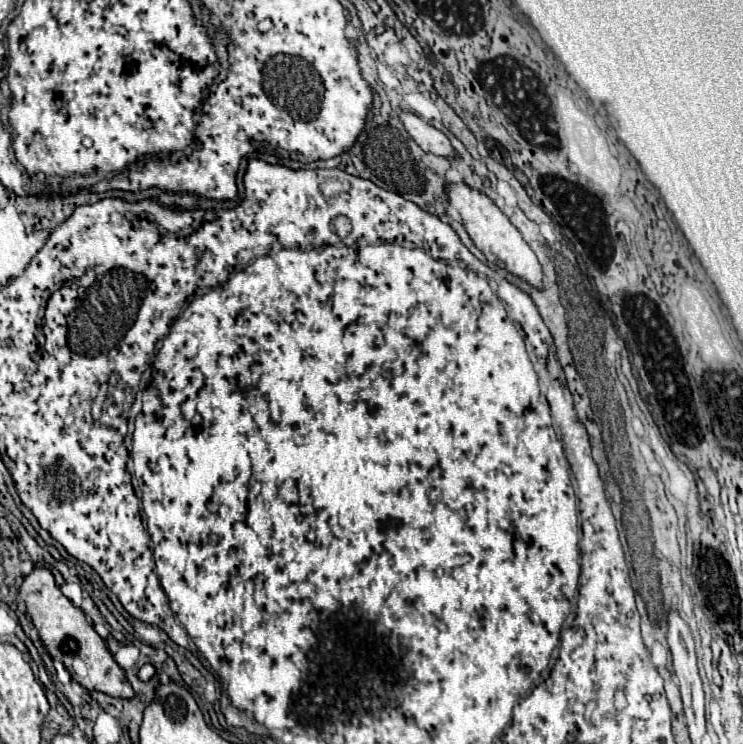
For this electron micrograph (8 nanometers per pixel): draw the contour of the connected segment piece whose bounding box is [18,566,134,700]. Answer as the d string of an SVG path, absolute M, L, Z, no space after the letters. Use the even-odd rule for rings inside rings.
M36 566L32 570L32 574L28 574L24 578L18 598L26 602L26 610L32 618L32 624L36 626L36 630L40 634L40 640L48 648L48 654L52 658L60 660L68 668L68 672L72 674L74 680L78 680L86 690L96 690L96 692L104 692L108 696L126 698L126 700L134 698L134 690L128 684L128 680L124 676L124 670L116 664L114 656L106 648L106 642L98 636L94 626L86 620L84 612L80 608L76 608L60 592L50 568ZM76 658L82 660L82 664L86 666L86 676L76 676L76 670L74 670L74 660Z

